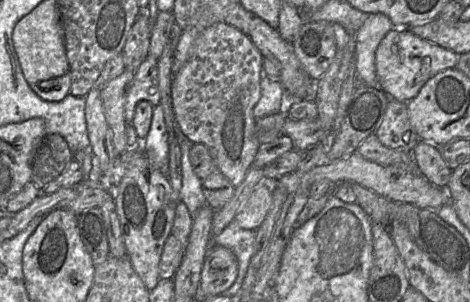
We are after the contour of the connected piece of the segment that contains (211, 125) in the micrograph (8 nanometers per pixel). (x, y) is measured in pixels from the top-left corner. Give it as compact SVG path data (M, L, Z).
M226 23L205 29L195 40L189 58L172 80L172 100L177 122L193 144L203 144L214 156L218 170L237 188L246 178L260 144L255 136L253 109L261 97L263 56L250 38Z

